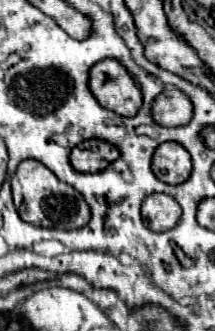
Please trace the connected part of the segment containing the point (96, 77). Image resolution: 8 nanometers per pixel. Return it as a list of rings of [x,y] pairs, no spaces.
[[[102,59],[90,69],[90,91],[102,107],[122,117],[134,117],[142,105],[140,87],[116,59]]]

